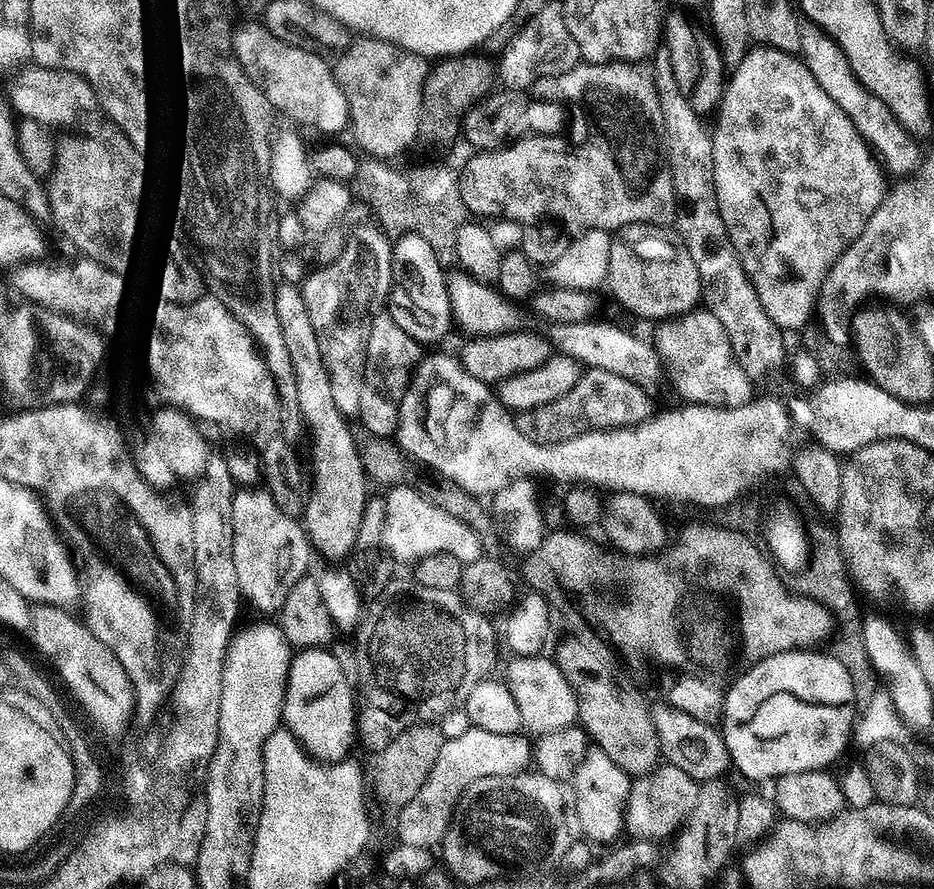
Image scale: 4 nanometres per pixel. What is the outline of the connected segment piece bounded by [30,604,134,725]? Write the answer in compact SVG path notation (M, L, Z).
M55 604L32 608L30 635L36 642L36 648L56 667L57 674L68 687L67 691L81 697L94 717L105 720L107 725L120 725L120 719L125 714L124 707L134 698L132 680L115 651L103 639L99 640L83 619L75 620L64 612L67 611Z

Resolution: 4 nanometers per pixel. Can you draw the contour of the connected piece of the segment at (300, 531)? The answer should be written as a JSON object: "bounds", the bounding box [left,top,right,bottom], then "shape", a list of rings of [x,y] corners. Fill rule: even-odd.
{"bounds":[231,490,314,613],"shape":[[[264,490],[237,491],[232,497],[231,518],[234,574],[238,574],[241,597],[260,612],[279,613],[288,589],[310,572],[308,563],[314,554],[305,529]]]}

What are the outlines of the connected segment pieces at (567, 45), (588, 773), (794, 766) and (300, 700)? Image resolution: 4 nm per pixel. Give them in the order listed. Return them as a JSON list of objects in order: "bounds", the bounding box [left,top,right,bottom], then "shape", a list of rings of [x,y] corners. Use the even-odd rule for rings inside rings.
[{"bounds":[498,3,581,89],"shape":[[[545,3],[533,16],[523,21],[517,32],[511,33],[508,44],[498,56],[498,80],[508,88],[531,89],[532,85],[543,76],[557,76],[570,70],[575,64],[581,63],[578,42],[570,34],[566,26],[561,5]],[[500,60],[500,64],[499,64]]]},{"bounds":[570,746,629,845],"shape":[[[592,746],[576,767],[576,773],[572,776],[570,783],[576,795],[581,833],[597,845],[598,843],[611,845],[616,842],[611,840],[618,839],[620,832],[625,831],[624,807],[628,801],[629,773],[618,767],[602,749]]]},{"bounds":[722,650,858,781],"shape":[[[793,650],[774,653],[772,656],[760,660],[752,667],[743,669],[739,673],[740,676],[728,688],[728,693],[724,696],[724,728],[722,727],[722,735],[724,745],[728,751],[728,758],[733,769],[737,768],[742,775],[748,780],[769,780],[775,781],[777,778],[786,774],[798,774],[806,770],[824,770],[832,764],[844,752],[844,747],[848,744],[848,739],[853,739],[854,725],[858,720],[858,712],[851,708],[848,703],[853,703],[856,687],[850,678],[850,674],[846,670],[846,666],[842,666],[842,662],[838,662],[838,658],[829,654],[827,651],[816,652],[820,650]]]},{"bounds":[283,647,357,764],"shape":[[[327,647],[302,648],[293,655],[289,666],[287,688],[284,694],[283,723],[292,737],[304,747],[304,751],[322,764],[339,764],[349,759],[348,751],[352,740],[357,739],[356,708],[354,707],[354,688],[350,676],[344,673],[340,660],[328,653]]]}]

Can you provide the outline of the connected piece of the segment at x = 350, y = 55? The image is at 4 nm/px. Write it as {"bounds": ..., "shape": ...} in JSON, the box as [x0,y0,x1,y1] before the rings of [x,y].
{"bounds":[334,38,429,158],"shape":[[[371,38],[353,39],[337,56],[340,57],[334,60],[334,71],[342,94],[346,94],[350,132],[356,135],[357,142],[368,151],[369,157],[398,158],[394,156],[402,155],[422,132],[422,90],[428,77],[429,61],[389,40]]]}

